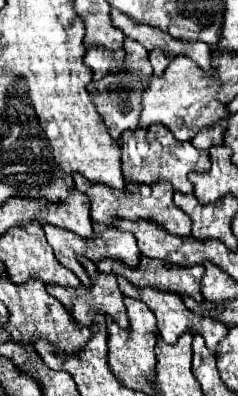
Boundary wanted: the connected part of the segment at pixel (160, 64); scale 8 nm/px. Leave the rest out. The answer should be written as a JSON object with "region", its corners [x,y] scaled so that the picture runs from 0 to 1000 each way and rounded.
{"region":[[[651,121],[643,131],[626,131],[626,152],[634,152],[634,162],[643,162],[651,192],[685,192],[693,172],[702,172],[710,157],[718,157],[718,152],[685,136],[685,126],[668,126],[668,121]]]}

